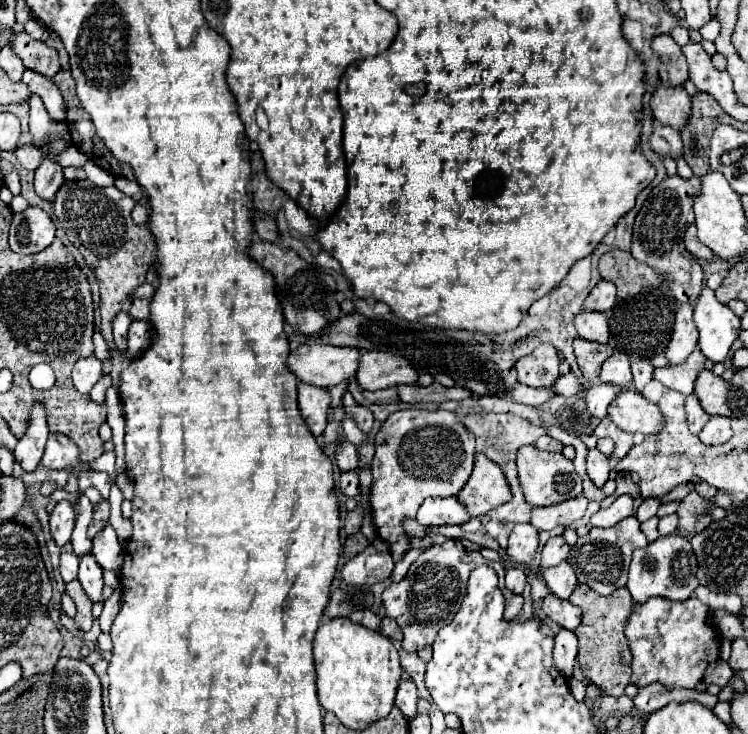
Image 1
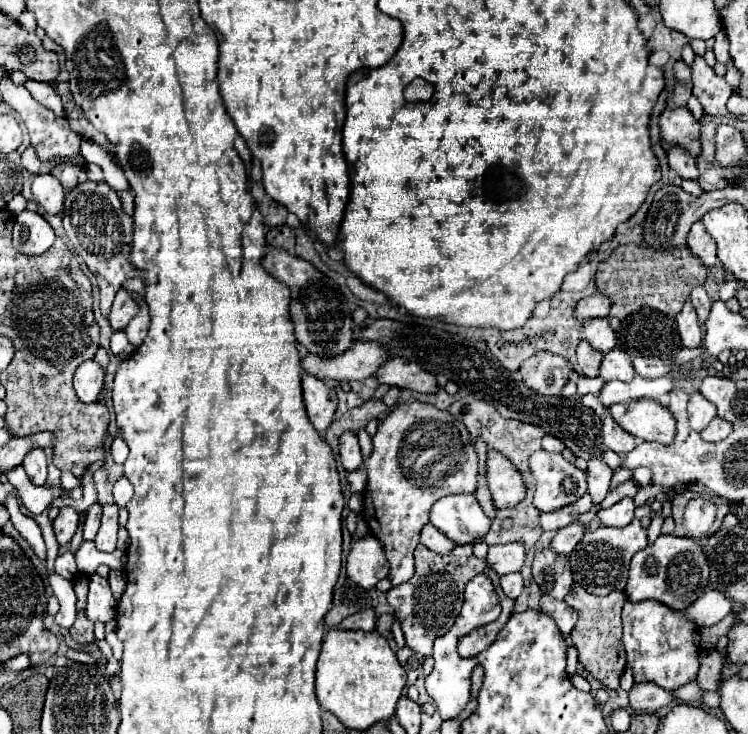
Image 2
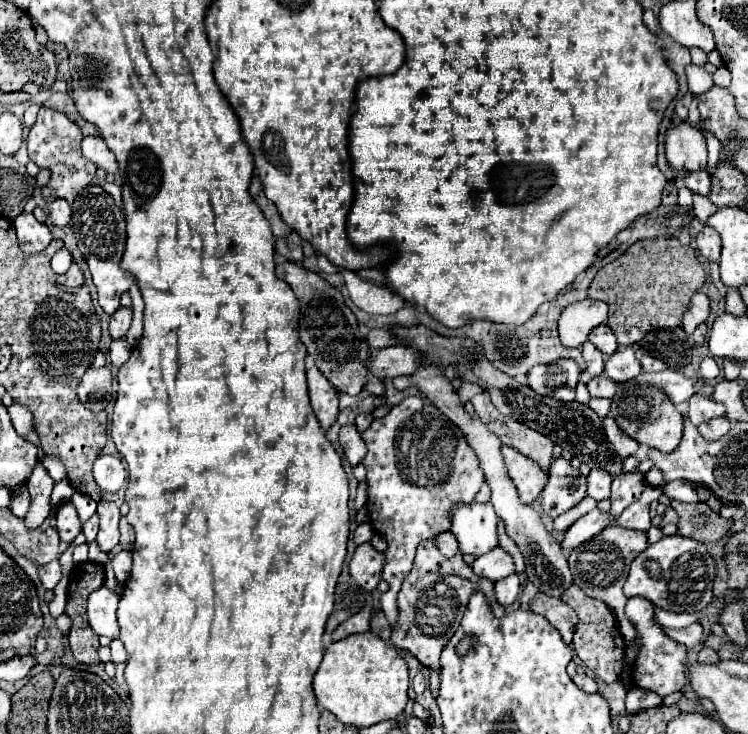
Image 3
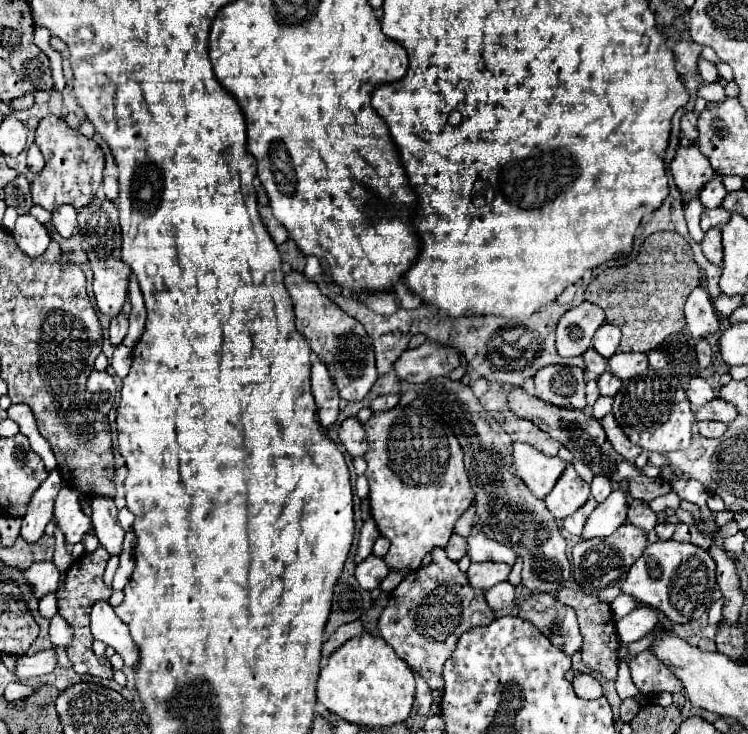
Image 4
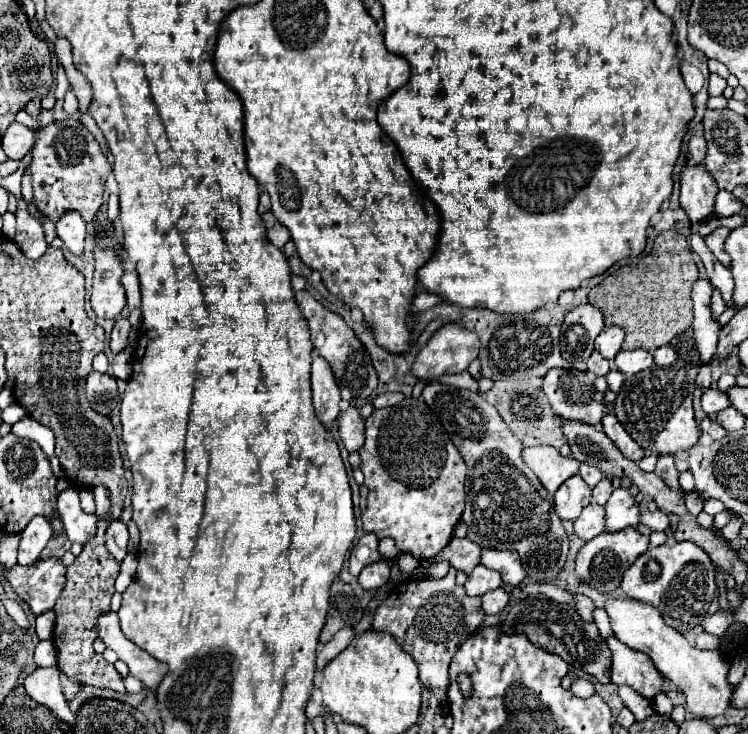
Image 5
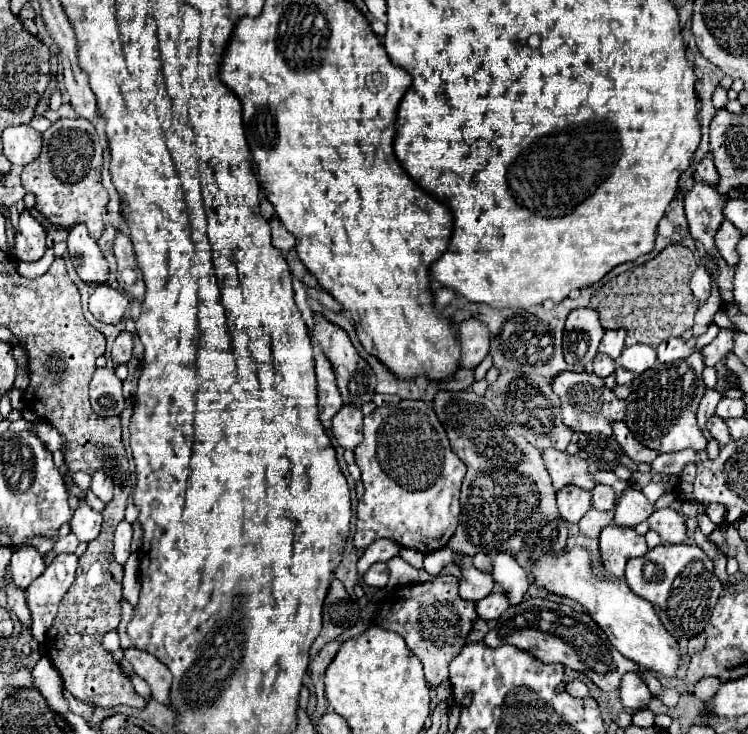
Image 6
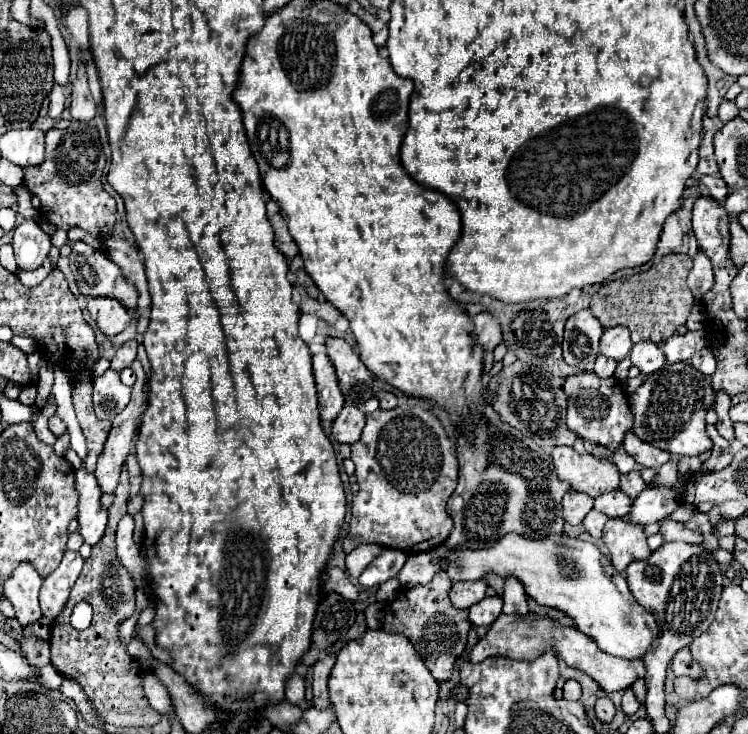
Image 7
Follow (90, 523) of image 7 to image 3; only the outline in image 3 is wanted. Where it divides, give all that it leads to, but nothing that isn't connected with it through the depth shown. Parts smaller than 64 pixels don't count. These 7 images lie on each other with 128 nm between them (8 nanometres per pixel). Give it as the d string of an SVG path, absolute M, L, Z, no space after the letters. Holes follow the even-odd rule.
M64 502L64 504L58 506L58 510L56 510L56 530L60 534L60 540L64 540L64 542L72 542L80 534L82 522L80 522L78 512L72 506L72 502ZM95 541L88 544L88 560L105 566L108 560L107 553L103 552Z

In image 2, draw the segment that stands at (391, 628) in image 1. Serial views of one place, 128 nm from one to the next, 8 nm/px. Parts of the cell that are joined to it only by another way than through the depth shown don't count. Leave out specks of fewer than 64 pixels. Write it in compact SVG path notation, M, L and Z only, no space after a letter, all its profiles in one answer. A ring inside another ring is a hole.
M382 614L378 620L376 620L376 632L380 632L394 648L394 638L390 634L390 626L392 626L392 616L390 614Z

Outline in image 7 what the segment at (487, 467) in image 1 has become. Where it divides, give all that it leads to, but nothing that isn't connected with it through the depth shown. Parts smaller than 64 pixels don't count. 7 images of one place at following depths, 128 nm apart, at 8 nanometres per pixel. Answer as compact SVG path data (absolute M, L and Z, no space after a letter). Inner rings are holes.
M556 446L552 452L552 458L554 458L554 470L556 470L558 478L564 482L570 482L574 486L574 490L578 490L578 492L584 492L584 494L596 498L604 492L612 492L612 490L620 488L620 472L612 460L600 460L588 452L578 454L570 446Z

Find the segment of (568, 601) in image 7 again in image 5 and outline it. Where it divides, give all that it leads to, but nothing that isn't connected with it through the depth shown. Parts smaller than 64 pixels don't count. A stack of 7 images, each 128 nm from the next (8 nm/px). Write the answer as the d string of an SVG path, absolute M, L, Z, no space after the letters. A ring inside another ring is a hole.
M608 598L606 612L610 618L610 628L614 636L636 652L644 652L672 684L676 684L686 696L686 710L696 718L714 718L730 708L732 686L726 682L730 664L720 650L698 650L686 642L686 638L670 628L660 612L650 604L632 598Z

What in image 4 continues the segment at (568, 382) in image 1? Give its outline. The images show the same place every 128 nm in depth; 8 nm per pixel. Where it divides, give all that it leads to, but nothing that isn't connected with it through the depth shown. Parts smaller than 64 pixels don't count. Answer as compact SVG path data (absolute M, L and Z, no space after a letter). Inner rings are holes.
M604 372L598 378L598 386L600 386L600 394L602 396L610 396L612 398L620 390L620 378L612 376L612 372Z

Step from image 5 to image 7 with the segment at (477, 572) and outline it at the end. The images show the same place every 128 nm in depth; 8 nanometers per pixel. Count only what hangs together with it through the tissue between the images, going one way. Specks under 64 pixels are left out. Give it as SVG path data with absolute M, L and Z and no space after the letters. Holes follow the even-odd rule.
M478 580L478 582L456 582L450 588L450 602L452 606L464 610L470 608L474 604L478 604L484 596L486 596L486 582Z

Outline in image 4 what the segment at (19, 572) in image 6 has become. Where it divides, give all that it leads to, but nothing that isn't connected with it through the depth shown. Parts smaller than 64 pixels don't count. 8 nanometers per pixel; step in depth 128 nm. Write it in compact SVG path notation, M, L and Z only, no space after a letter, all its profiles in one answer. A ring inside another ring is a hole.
M54 470L42 482L42 486L34 492L28 512L22 518L22 538L26 540L26 544L34 544L44 536L44 528L54 516L56 494L60 492L62 486L64 486L64 480L60 476L60 470Z

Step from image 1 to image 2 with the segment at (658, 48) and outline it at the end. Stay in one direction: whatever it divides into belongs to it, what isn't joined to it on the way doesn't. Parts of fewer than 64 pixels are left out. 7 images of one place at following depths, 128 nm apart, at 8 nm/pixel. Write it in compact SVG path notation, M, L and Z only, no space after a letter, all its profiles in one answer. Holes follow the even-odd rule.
M680 60L674 66L676 72L676 88L672 94L672 100L676 106L684 106L692 94L692 78L690 78L690 68Z

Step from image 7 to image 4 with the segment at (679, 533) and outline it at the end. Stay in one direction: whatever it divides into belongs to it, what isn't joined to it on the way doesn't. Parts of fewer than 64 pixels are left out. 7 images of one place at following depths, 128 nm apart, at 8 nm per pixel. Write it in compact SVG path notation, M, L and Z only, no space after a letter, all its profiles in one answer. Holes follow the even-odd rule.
M634 500L628 510L628 522L642 528L644 532L650 532L658 524L658 516L652 512L652 508L646 502Z

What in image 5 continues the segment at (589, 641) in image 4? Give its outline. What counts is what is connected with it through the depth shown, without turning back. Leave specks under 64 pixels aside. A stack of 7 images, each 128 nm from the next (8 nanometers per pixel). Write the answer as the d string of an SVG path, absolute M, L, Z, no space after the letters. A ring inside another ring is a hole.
M576 596L576 612L584 618L584 622L592 622L592 612L594 612L594 602L586 596Z

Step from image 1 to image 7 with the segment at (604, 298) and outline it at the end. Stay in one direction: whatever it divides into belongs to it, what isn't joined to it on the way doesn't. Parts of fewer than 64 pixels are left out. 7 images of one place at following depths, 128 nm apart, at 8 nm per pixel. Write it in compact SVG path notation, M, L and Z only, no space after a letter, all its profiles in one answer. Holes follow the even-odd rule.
M590 310L572 314L564 330L564 360L580 370L590 370L598 356L598 342L602 338L602 324L592 316Z

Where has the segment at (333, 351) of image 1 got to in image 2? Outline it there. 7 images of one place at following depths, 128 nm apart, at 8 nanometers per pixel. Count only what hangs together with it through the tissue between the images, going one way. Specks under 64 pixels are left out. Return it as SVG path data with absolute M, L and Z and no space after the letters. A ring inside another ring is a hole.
M356 342L352 350L332 360L306 354L302 358L302 368L326 384L334 384L344 380L366 380L378 372L378 364L384 360L388 360L388 350L382 344Z

